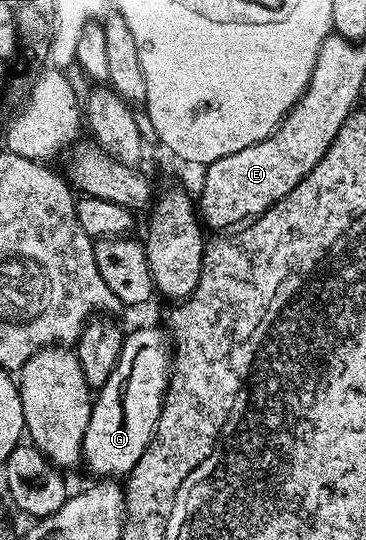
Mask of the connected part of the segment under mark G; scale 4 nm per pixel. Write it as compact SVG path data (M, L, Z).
M141 327L130 335L128 332L122 338L121 356L115 369L111 369L111 377L96 392L87 433L83 433L81 442L84 466L89 466L93 477L128 476L154 442L171 374L171 347L166 332L162 331L157 327Z

